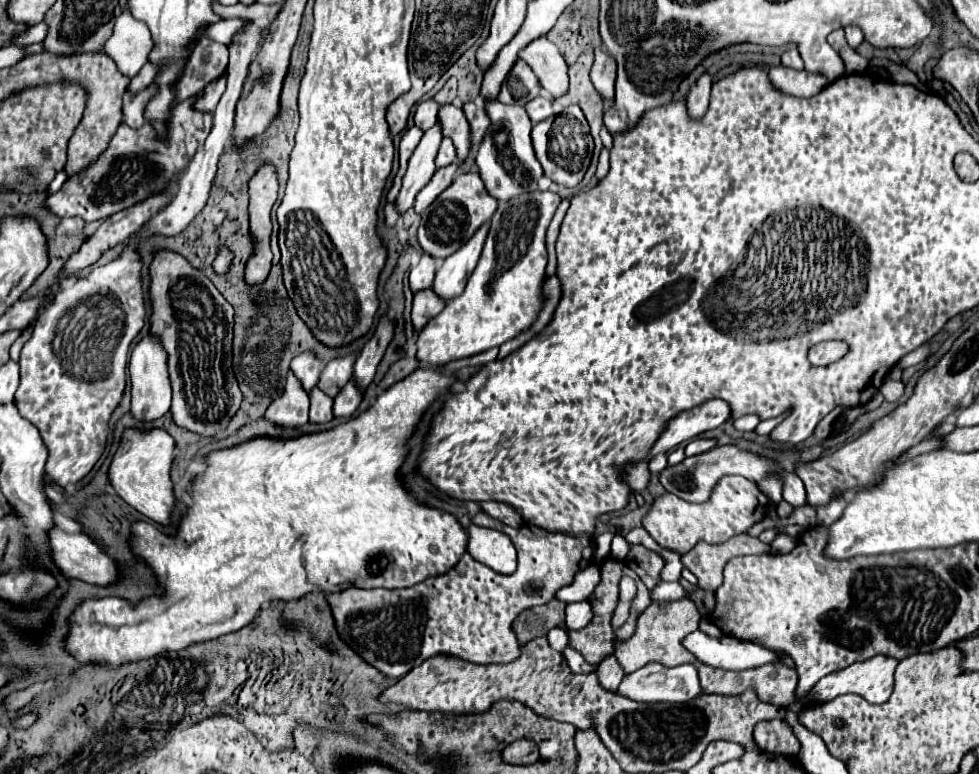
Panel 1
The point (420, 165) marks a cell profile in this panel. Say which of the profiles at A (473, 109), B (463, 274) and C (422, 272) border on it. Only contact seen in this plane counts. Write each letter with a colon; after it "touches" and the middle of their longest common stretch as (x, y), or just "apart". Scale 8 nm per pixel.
A: apart
B: apart
C: apart

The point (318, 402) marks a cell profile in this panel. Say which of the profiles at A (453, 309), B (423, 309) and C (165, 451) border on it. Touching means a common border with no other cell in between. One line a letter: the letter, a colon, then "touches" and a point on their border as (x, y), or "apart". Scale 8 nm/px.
A: apart
B: apart
C: apart

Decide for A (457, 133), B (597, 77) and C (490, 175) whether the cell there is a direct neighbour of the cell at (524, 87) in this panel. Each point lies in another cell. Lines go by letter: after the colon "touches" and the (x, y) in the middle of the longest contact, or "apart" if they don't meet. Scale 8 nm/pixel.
A: apart
B: apart
C: touches (509, 104)

